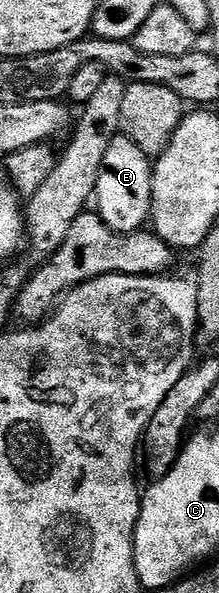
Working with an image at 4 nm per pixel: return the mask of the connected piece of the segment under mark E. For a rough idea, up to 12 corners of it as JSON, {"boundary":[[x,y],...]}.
{"boundary":[[123,133],[110,141],[94,207],[111,231],[152,214],[153,160]]}

